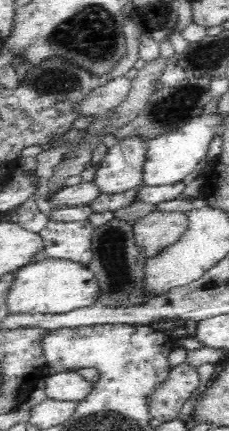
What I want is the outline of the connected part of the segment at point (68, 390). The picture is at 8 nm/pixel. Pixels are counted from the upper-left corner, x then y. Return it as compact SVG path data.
M59 370L46 377L45 396L51 400L76 402L86 397L93 385L75 370Z

